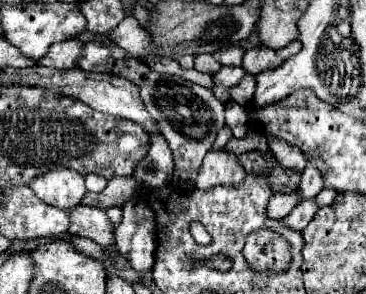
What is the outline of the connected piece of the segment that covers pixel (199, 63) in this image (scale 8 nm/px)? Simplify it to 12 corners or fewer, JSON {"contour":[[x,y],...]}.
{"contour":[[211,54],[195,58],[195,70],[211,72],[221,64]]}

